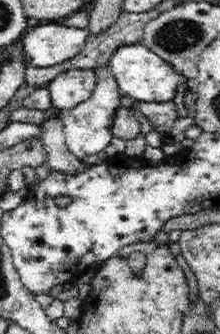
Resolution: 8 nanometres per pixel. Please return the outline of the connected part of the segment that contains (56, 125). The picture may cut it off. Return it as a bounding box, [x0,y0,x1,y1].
[40,117,84,174]

